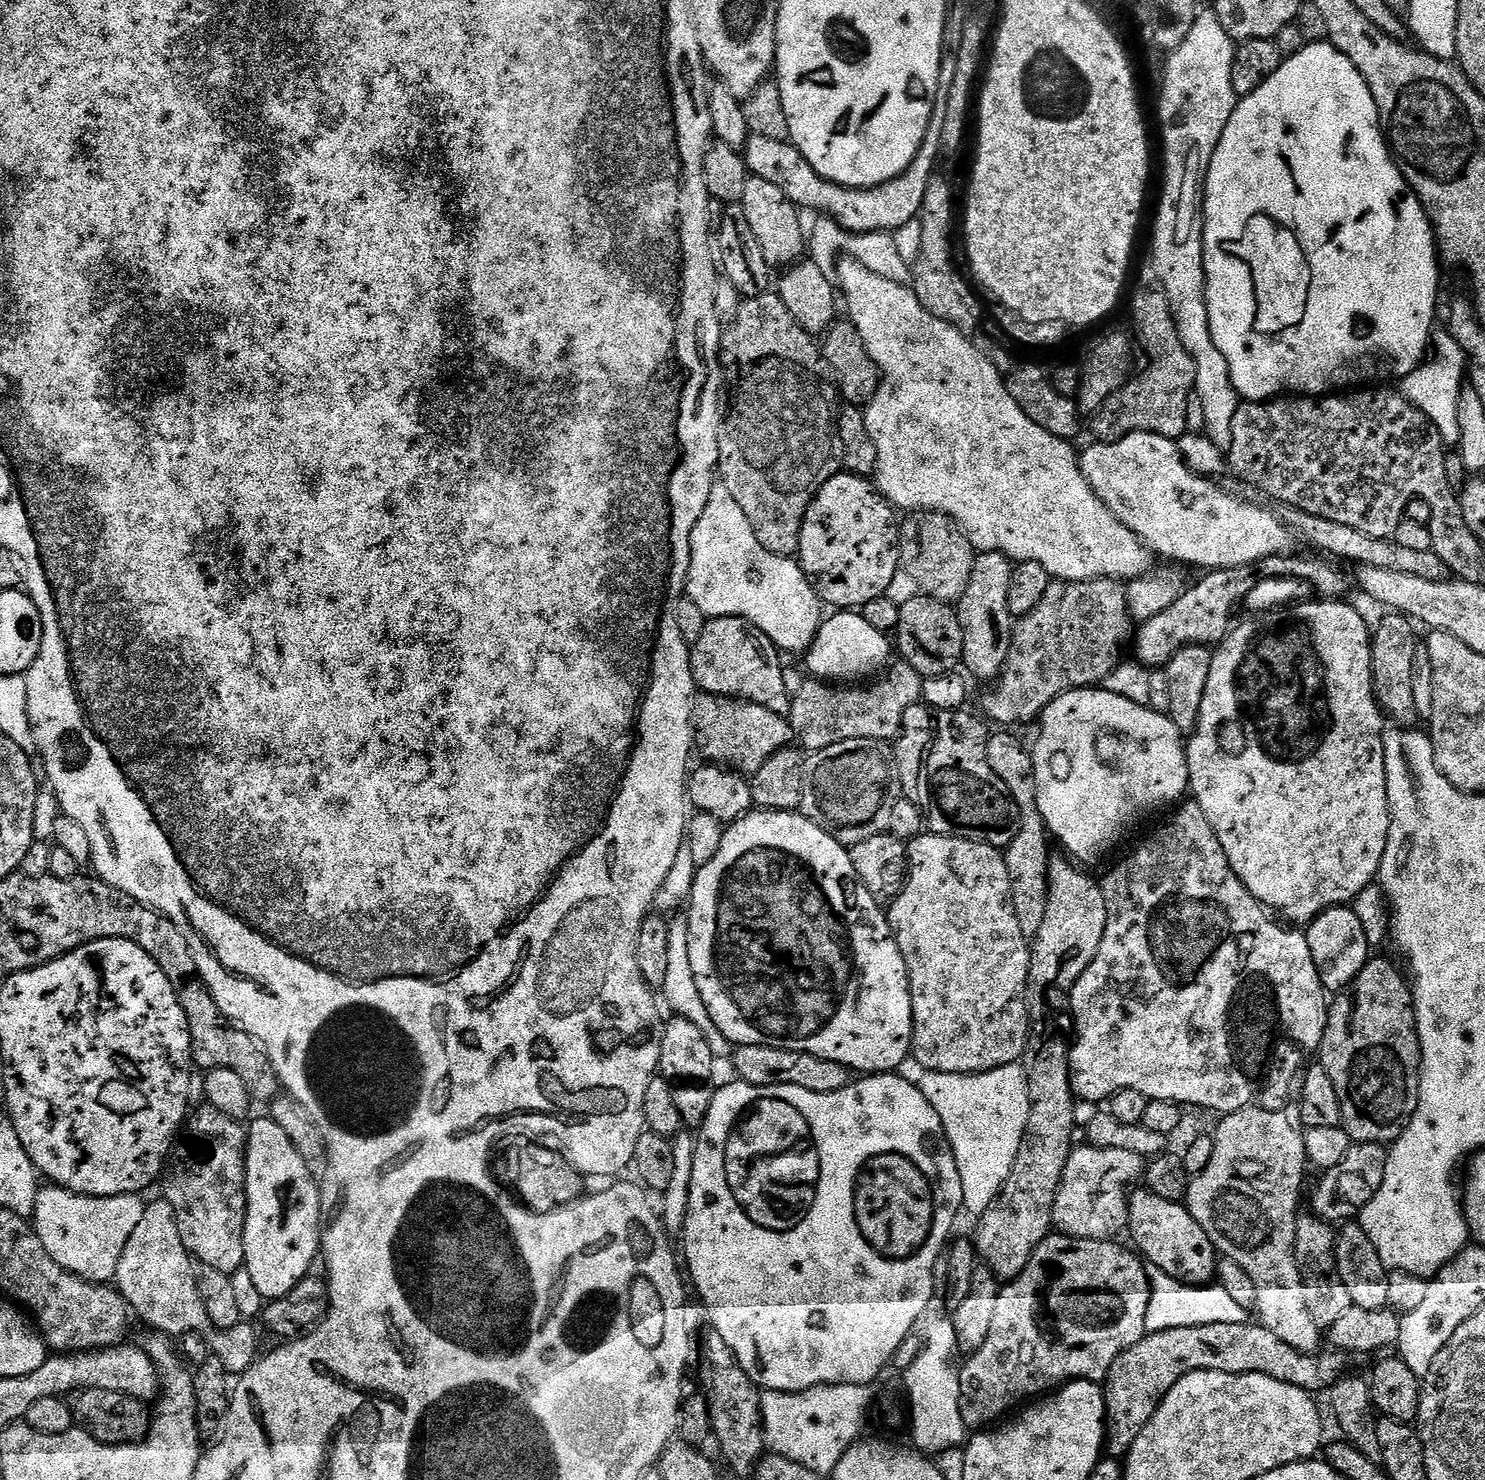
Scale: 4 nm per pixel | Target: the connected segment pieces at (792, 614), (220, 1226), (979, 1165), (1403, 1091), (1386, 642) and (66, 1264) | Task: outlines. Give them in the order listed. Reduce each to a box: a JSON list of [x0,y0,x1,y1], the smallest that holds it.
[[686,482,822,653],[162,1106,248,1274],[906,1063,1030,1218],[1318,959,1422,1145],[1372,614,1418,726],[34,1186,146,1284]]

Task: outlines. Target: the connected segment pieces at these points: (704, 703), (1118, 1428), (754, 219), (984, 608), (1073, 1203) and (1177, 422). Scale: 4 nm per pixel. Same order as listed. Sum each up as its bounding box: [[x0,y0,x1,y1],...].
[[692,692,793,774],[1103,1322,1346,1458],[738,175,806,270],[958,552,1014,681],[1052,1146,1142,1240],[1091,287,1196,442]]

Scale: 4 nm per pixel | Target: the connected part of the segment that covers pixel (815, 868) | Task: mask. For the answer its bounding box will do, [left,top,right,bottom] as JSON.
[686,810,912,1074]

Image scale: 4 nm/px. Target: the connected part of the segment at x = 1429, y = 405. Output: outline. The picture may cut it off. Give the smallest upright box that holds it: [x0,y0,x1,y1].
[1398,335,1466,446]

